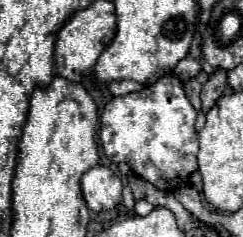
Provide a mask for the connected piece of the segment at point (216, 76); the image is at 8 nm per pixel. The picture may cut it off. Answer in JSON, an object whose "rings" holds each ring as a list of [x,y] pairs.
{"rings":[[[217,69],[209,81],[203,85],[203,91],[201,91],[201,105],[203,105],[203,111],[207,113],[215,101],[223,95],[223,91],[227,89],[227,71],[225,69]]]}

